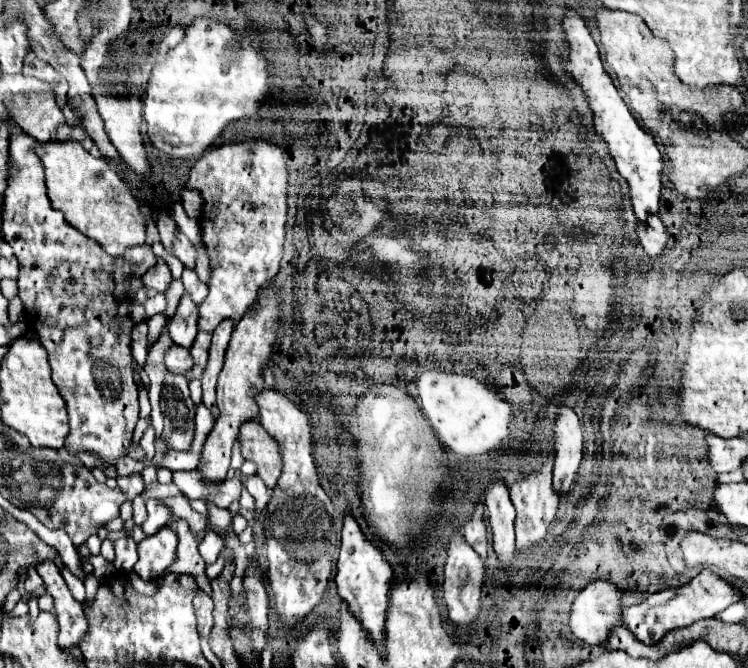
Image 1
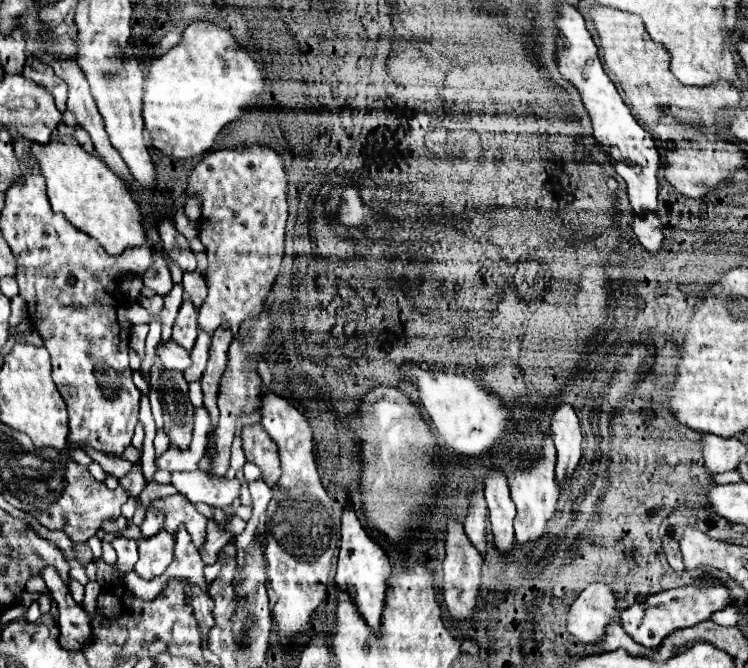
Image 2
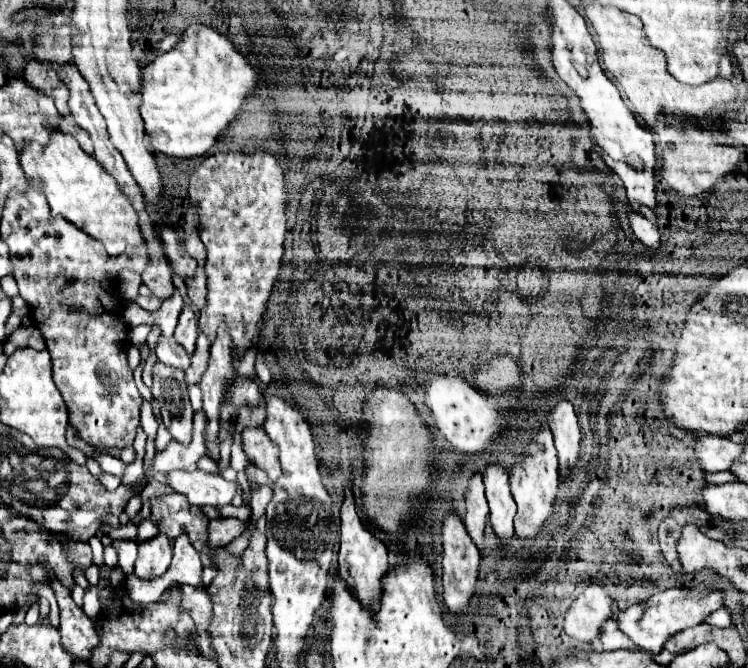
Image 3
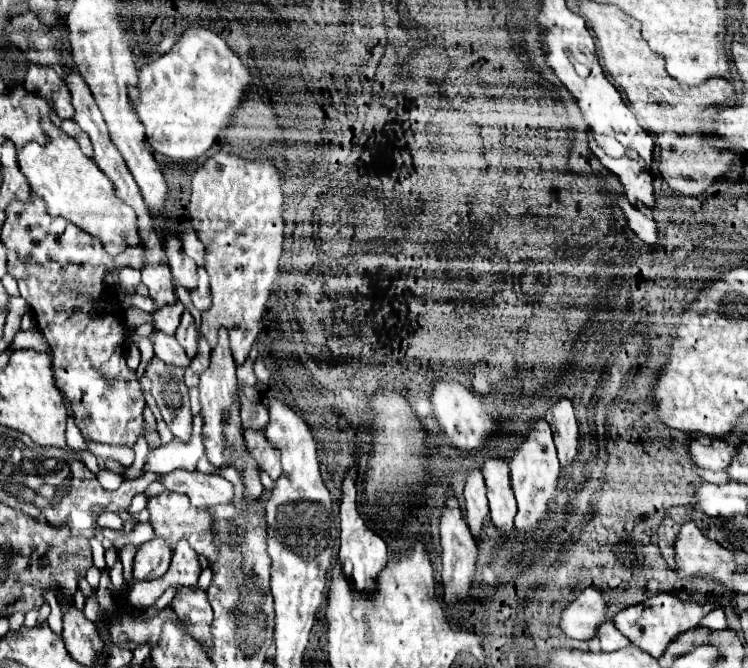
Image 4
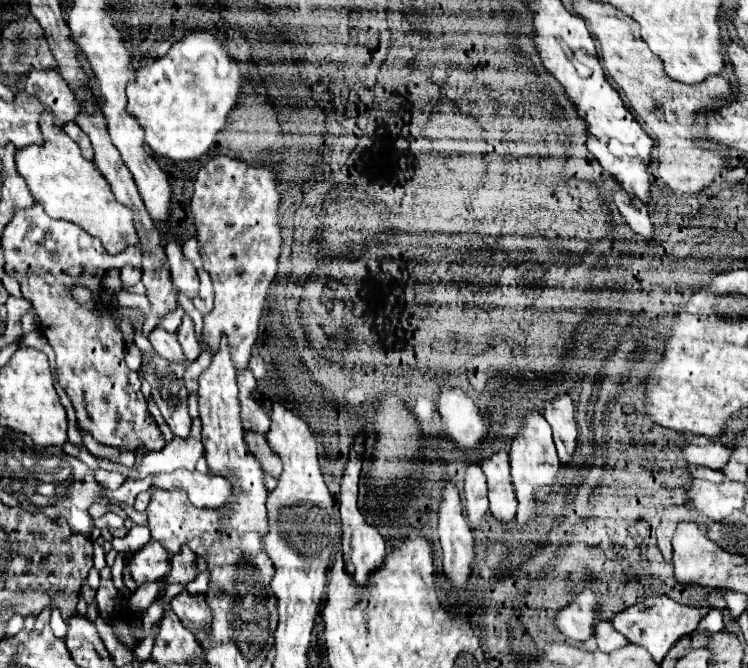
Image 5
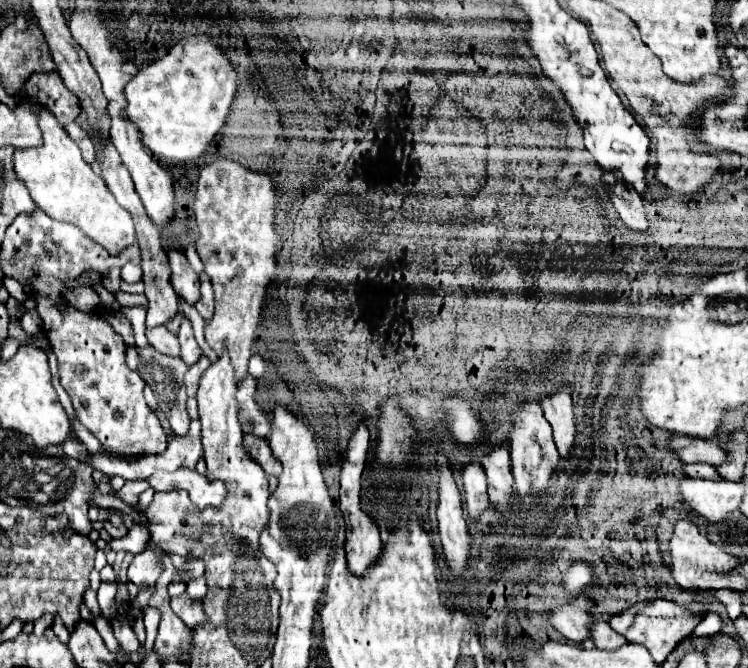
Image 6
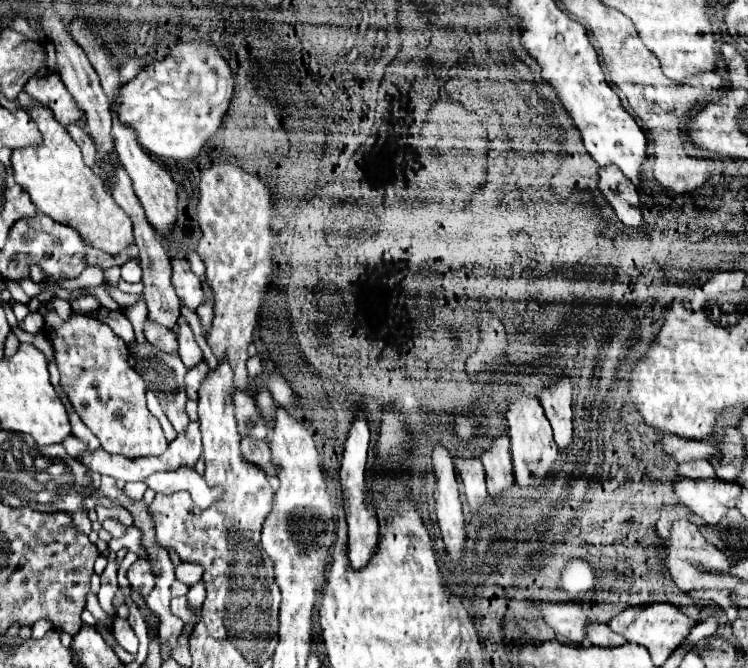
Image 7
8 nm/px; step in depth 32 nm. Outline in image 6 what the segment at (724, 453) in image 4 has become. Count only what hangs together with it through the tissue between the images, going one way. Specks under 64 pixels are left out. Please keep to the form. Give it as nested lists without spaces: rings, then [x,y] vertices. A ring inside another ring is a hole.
[[[676,436],[670,444],[672,450],[678,452],[680,460],[686,464],[704,462],[718,468],[726,460],[726,452],[708,438],[694,438],[694,436]]]

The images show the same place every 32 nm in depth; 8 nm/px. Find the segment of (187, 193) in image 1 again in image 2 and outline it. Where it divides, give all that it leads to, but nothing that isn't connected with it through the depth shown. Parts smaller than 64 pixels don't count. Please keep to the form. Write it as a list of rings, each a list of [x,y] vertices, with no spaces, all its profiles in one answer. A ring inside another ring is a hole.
[[[186,194],[184,210],[186,210],[186,216],[188,216],[190,220],[198,220],[198,218],[200,218],[200,198]]]

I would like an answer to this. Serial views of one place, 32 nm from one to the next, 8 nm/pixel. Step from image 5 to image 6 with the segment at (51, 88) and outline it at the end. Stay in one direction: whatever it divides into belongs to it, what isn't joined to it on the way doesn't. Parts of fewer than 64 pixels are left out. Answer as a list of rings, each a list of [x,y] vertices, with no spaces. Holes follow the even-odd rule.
[[[34,72],[24,84],[24,90],[30,98],[46,106],[56,120],[66,126],[82,112],[78,98],[66,88],[58,72]]]

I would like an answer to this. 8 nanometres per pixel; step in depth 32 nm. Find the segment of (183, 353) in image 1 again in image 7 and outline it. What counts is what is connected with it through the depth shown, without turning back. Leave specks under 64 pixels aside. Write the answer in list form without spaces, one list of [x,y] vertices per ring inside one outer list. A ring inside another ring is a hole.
[[[146,320],[144,322],[144,336],[158,350],[168,352],[168,354],[178,354],[178,340],[176,340],[176,334],[172,330],[168,330],[160,324],[150,324]]]

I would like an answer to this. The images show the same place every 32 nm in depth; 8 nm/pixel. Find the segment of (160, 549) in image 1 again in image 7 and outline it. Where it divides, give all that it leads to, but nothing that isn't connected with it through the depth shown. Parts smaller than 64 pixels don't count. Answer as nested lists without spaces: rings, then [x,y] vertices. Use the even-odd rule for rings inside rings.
[[[142,554],[130,568],[128,568],[128,580],[130,586],[134,586],[140,594],[148,594],[154,588],[156,572],[152,568],[152,560],[148,554]]]

